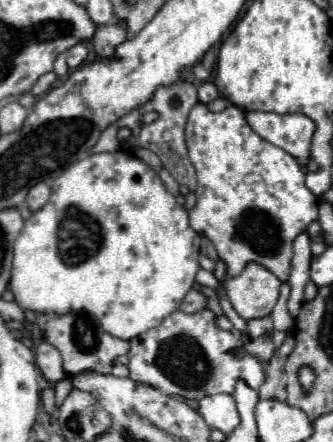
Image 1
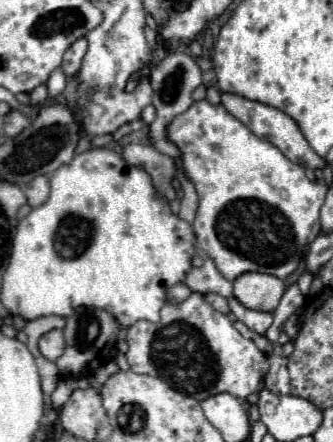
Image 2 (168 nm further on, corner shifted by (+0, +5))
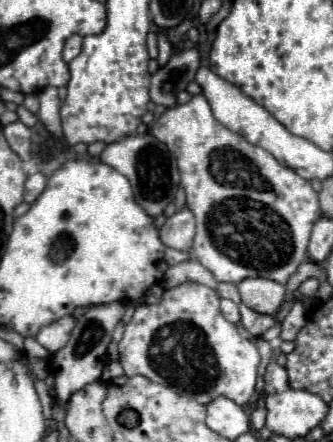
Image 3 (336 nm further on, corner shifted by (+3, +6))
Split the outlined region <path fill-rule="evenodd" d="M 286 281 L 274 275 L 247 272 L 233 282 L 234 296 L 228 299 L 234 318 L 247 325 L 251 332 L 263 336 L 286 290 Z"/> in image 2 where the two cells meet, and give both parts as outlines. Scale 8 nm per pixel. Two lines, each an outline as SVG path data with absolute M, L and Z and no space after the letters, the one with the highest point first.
M247 272L233 282L234 297L254 311L272 313L286 290L286 281L274 275Z
M231 296L228 299L230 312L234 318L241 323L247 325L251 332L255 332L263 336L271 324L273 324L273 314L264 311L254 311L242 305L236 297Z

